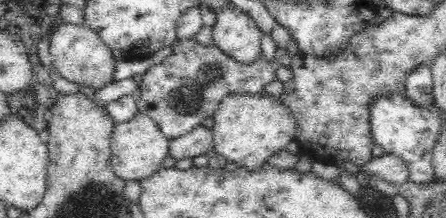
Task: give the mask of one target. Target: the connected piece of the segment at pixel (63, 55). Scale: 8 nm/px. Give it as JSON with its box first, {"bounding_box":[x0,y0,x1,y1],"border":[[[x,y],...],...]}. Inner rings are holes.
{"bounding_box":[48,22,117,91],"border":[[[64,22],[49,37],[48,47],[55,74],[76,83],[80,90],[95,91],[115,82],[117,60],[113,49],[92,28]]]}

